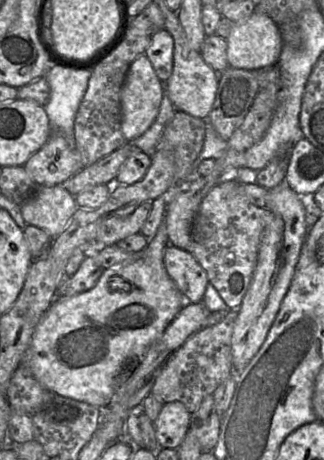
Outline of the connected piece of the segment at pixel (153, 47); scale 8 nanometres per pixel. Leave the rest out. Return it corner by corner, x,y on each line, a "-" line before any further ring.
161,29
152,35
151,43
144,54
162,82
166,82
172,74
173,53
174,40
169,32

